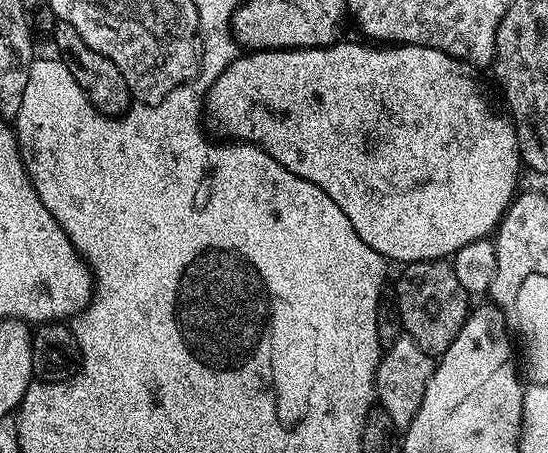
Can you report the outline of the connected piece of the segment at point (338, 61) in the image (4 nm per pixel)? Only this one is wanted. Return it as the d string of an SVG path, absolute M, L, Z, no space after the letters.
M342 39L335 45L324 45L318 49L258 49L239 55L205 92L204 120L208 128L210 125L215 132L222 133L217 134L222 138L232 139L237 143L258 145L264 153L271 155L271 159L287 167L287 171L327 191L327 195L331 195L331 199L339 203L339 211L343 211L343 215L351 219L351 227L355 227L359 239L363 239L367 247L379 251L379 255L383 255L386 262L408 263L452 258L454 253L467 247L467 243L488 238L500 225L505 210L513 204L513 198L519 189L517 176L523 173L521 152L513 122L500 108L497 110L493 106L492 99L485 94L485 89L477 78L478 70L458 57L452 57L426 45L389 43L382 47L377 43L365 44L369 45Z

